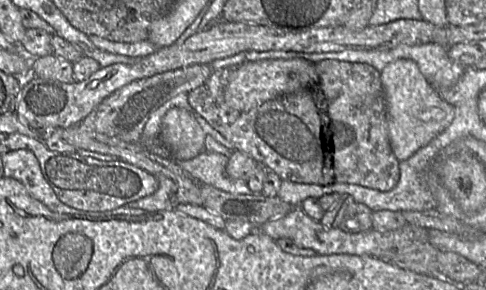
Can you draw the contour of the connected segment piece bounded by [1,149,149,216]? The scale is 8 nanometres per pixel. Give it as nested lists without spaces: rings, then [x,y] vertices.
[[[19,149],[2,154],[1,159],[3,163],[4,176],[19,180],[26,187],[27,191],[33,198],[42,202],[44,205],[47,206],[47,208],[49,208],[53,212],[67,215],[128,215],[128,216],[139,216],[145,213],[149,213],[144,211],[143,209],[129,208],[126,205],[103,212],[95,212],[95,211],[88,212],[69,207],[58,198],[53,188],[44,177],[39,162],[33,152],[29,150]]]

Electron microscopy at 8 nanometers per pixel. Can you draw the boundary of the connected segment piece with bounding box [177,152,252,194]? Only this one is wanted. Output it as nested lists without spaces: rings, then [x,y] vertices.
[[[203,152],[191,160],[177,161],[178,165],[192,178],[234,194],[252,193],[246,181],[232,179],[226,173],[229,156],[216,152]]]

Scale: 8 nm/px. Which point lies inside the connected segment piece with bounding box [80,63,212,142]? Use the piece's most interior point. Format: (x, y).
(123, 115)

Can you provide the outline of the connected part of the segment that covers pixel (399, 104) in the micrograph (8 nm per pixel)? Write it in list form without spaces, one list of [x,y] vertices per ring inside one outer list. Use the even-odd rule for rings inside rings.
[[[400,59],[388,64],[380,72],[380,78],[390,146],[395,157],[402,162],[445,131],[454,119],[455,109],[442,99],[412,60]]]

